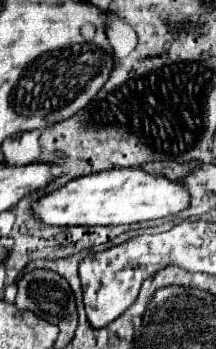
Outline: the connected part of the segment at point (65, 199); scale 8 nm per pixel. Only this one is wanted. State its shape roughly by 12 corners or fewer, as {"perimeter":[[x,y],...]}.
{"perimeter":[[143,169],[69,181],[47,225],[125,225],[189,209],[181,181]]}

